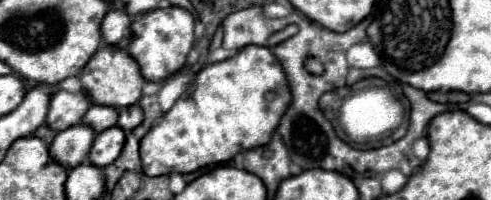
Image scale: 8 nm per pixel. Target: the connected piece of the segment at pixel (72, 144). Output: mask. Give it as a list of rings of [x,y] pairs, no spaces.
[[[73,124],[61,132],[51,142],[51,156],[55,162],[73,168],[75,164],[81,164],[87,160],[87,154],[91,150],[91,144],[95,140],[95,130],[87,124]]]

